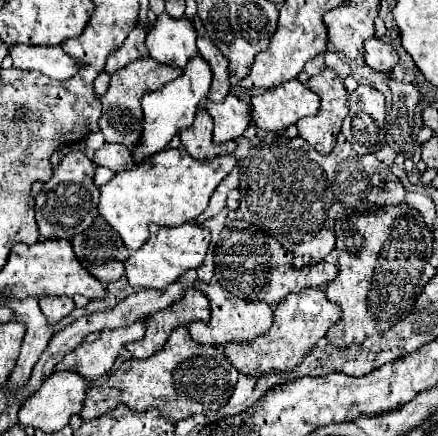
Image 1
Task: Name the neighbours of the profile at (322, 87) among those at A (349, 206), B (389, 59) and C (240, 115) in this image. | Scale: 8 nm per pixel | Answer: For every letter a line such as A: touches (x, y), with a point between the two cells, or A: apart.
A: touches (314, 147)
B: apart
C: apart

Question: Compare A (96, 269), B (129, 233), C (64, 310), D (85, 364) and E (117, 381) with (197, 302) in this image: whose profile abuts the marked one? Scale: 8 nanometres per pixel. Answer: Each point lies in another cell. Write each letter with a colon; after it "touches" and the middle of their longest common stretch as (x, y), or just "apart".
A: apart
B: apart
C: apart
D: touches (141, 337)
E: touches (162, 346)

